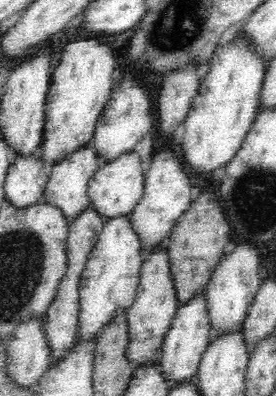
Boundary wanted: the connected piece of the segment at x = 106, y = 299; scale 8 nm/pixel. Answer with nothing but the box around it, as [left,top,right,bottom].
[76,213,145,338]

